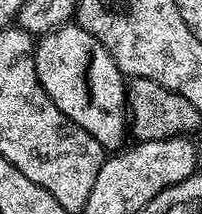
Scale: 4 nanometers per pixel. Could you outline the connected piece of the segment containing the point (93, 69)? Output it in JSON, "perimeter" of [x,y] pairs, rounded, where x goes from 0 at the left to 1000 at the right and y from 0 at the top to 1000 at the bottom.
{"perimeter":[[[356,103],[317,112],[277,150],[188,173],[173,210],[173,322],[223,439],[243,439],[282,514],[317,523],[347,561],[381,570],[381,589],[401,589],[441,626],[460,626],[460,645],[480,645],[480,664],[520,701],[589,701],[614,687],[609,650],[634,650],[639,636],[619,360],[559,290],[540,234],[520,234],[520,215],[500,215],[500,196],[460,178],[460,159],[391,126],[386,107]]]}

